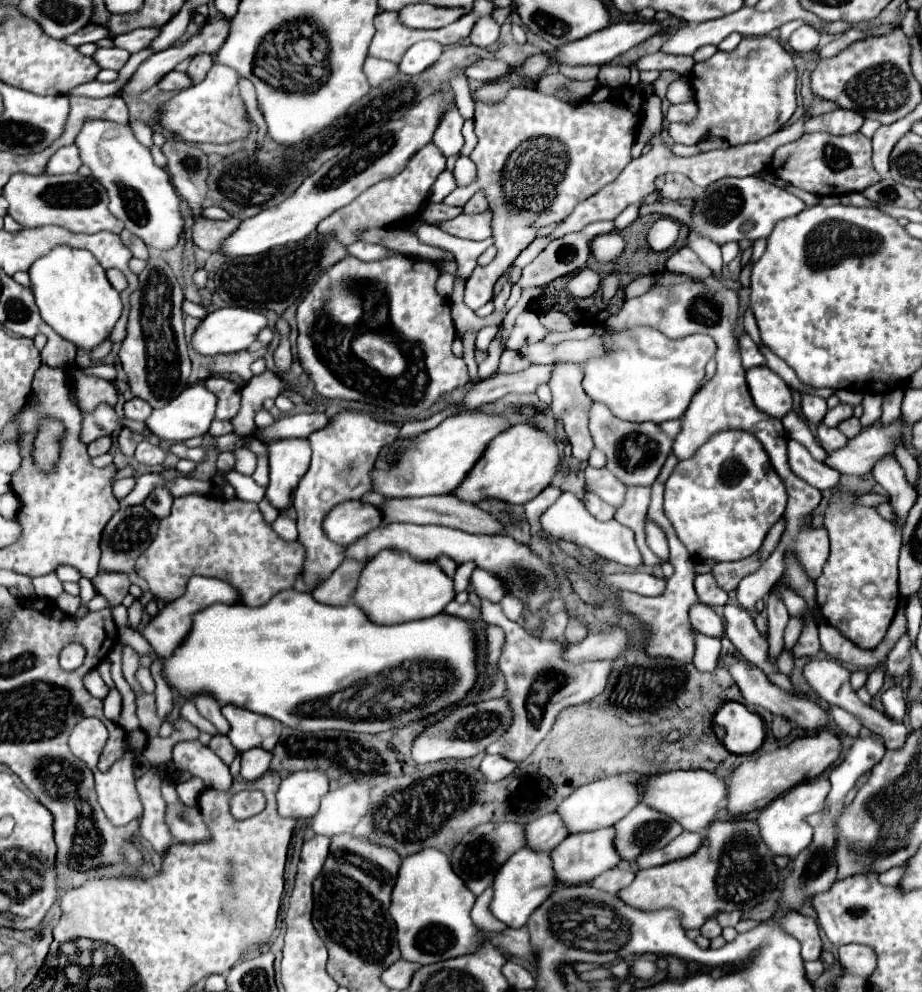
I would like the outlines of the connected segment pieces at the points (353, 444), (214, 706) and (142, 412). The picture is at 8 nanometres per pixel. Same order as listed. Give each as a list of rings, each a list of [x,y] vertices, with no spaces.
[[[344,410],[330,418],[330,424],[308,436],[312,448],[312,462],[308,472],[302,476],[296,492],[294,492],[294,508],[298,512],[298,542],[306,550],[306,560],[302,568],[304,584],[314,590],[320,582],[324,582],[344,560],[344,546],[334,544],[322,532],[324,514],[344,502],[358,500],[362,494],[372,490],[370,470],[382,446],[394,442],[398,436],[398,428],[380,420],[374,420],[370,414]]]
[[[196,696],[194,702],[196,702],[196,706],[198,706],[198,712],[216,726],[218,734],[224,734],[224,736],[226,736],[226,734],[230,732],[230,724],[228,724],[228,720],[222,716],[220,706],[218,706],[218,702],[216,702],[214,698],[210,698],[210,696]]]
[[[132,398],[124,404],[124,416],[130,420],[144,422],[150,416],[150,412],[152,412],[150,404],[146,404],[146,400],[140,400],[140,398]]]

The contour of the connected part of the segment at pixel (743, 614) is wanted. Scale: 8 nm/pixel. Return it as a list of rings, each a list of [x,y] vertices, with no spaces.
[[[726,604],[724,622],[726,638],[736,646],[744,660],[760,668],[766,676],[778,672],[778,666],[768,660],[768,640],[758,632],[758,626],[754,624],[754,618],[748,614],[748,610]]]

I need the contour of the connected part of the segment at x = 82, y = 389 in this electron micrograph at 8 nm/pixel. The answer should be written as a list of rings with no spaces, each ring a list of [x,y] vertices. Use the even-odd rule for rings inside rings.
[[[74,368],[72,372],[74,386],[76,386],[76,398],[78,398],[78,408],[86,414],[94,412],[100,404],[110,404],[114,406],[118,400],[118,392],[112,386],[112,382],[98,378],[98,376],[88,376],[80,368]]]

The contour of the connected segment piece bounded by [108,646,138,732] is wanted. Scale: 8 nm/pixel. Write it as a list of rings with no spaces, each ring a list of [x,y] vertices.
[[[116,646],[110,652],[108,660],[112,664],[112,680],[116,684],[116,690],[122,694],[122,714],[120,714],[118,724],[126,732],[132,732],[138,726],[138,716],[136,716],[136,704],[134,704],[134,690],[130,688],[130,684],[122,676],[122,668],[120,668],[120,646]]]

